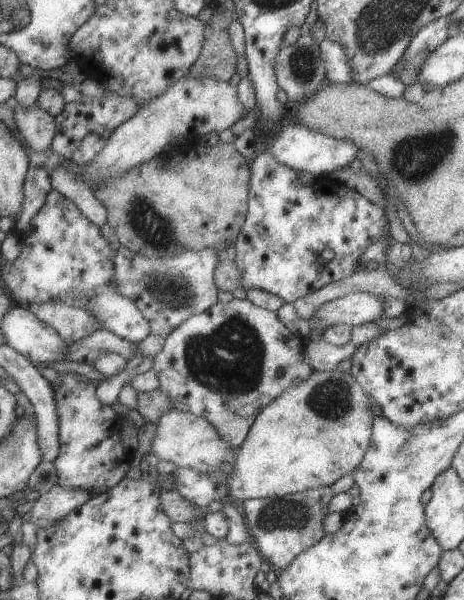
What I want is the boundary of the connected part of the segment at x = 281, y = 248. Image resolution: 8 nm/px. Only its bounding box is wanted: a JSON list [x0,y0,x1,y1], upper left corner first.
[234,152,388,304]

